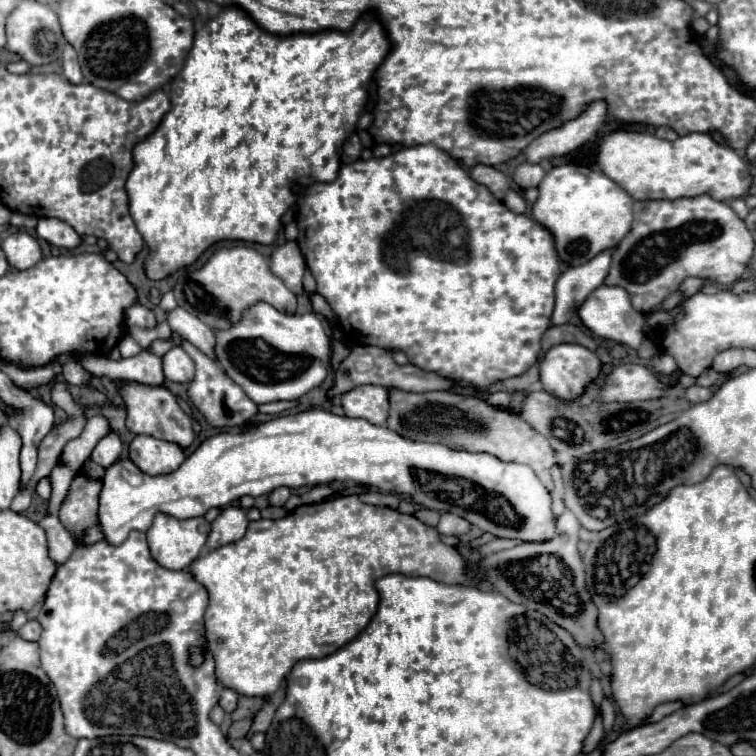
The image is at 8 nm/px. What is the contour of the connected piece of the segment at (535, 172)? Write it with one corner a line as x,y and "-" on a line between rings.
521,163
515,169
513,181
521,187
521,189
529,189
529,187
539,187
541,177
545,177
545,171
539,165
529,165
529,163

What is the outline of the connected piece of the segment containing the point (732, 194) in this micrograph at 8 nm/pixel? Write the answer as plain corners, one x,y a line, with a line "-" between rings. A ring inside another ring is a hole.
613,131
599,139
597,165
633,199
675,201
677,197
699,197
709,193
717,197
717,201
729,201
747,195
753,181
749,163
743,157
703,133
689,133
671,143
649,133

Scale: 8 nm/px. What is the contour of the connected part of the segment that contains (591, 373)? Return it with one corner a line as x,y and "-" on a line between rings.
563,343
563,345
555,345
547,351
545,361
542,361
539,368
539,379
543,385
543,389
553,395
555,399
563,399
563,401
575,401
579,399
585,389
597,379
601,371
601,361
599,357
581,347
581,345
571,345
571,343

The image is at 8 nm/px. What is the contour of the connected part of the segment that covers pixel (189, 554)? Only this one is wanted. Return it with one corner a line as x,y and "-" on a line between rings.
157,513
153,519
151,529
147,531
147,541
149,541
149,549
151,555
157,559
159,565
173,569
173,571
181,571
189,567
189,561
195,561
203,549
203,545
207,543
209,537
209,521
205,517
193,517
193,519
175,519
163,513

